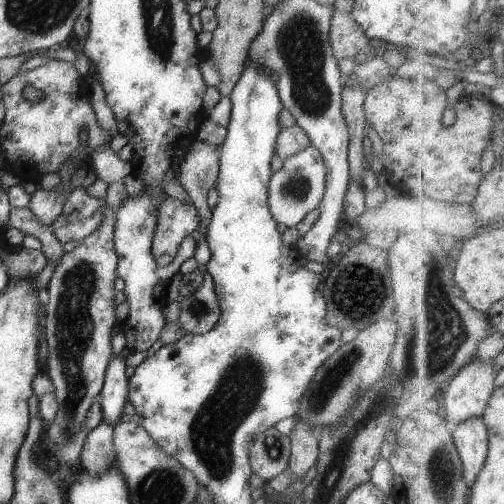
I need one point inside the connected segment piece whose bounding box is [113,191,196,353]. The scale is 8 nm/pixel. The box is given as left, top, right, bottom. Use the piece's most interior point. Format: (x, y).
(145, 282)

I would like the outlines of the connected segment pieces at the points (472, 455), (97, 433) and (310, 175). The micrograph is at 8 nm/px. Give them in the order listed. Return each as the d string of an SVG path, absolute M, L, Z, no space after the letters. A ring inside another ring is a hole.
M475 416L457 426L450 424L450 428L454 434L459 456L463 460L465 482L469 488L472 488L488 457L489 432L487 425L481 416L479 418Z
M100 420L99 424L85 434L78 468L95 476L107 472L115 461L115 448L112 442L113 424Z
M309 145L282 160L277 172L271 173L267 183L267 204L273 220L287 228L294 227L308 212L316 208L325 192L326 168L319 151Z

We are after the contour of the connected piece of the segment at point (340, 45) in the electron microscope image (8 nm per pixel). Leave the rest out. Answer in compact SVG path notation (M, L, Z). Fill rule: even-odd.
M333 8L328 38L337 60L354 60L355 54L369 42L350 12L339 12Z

